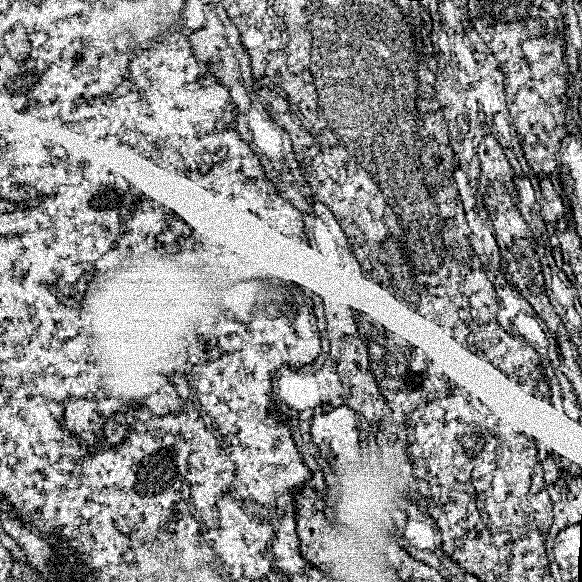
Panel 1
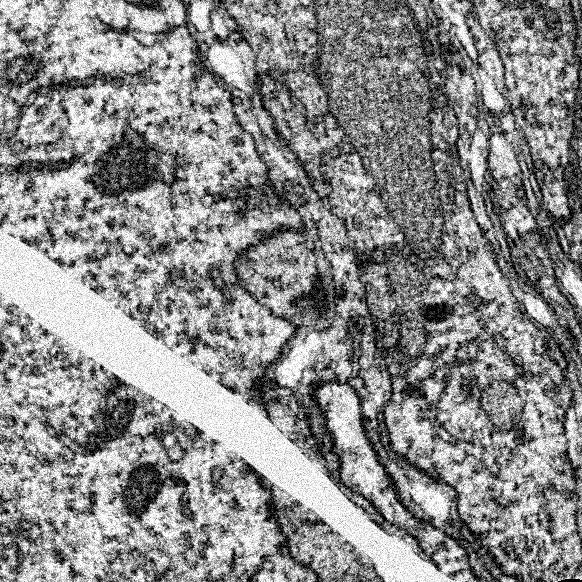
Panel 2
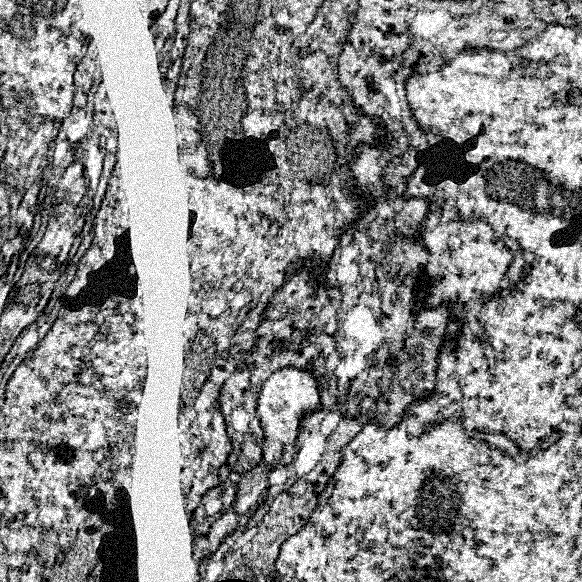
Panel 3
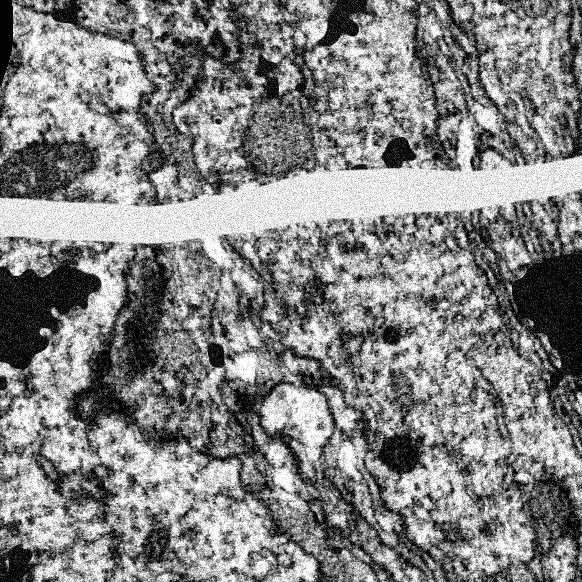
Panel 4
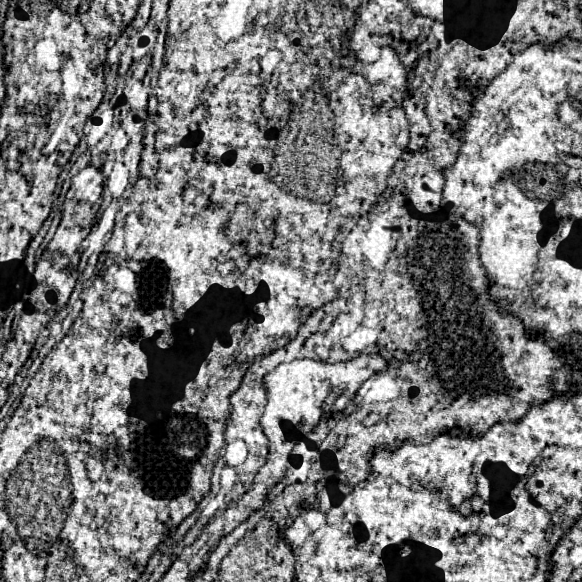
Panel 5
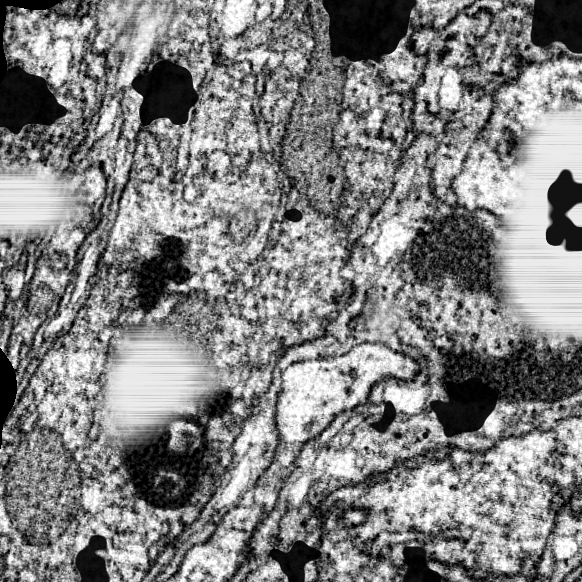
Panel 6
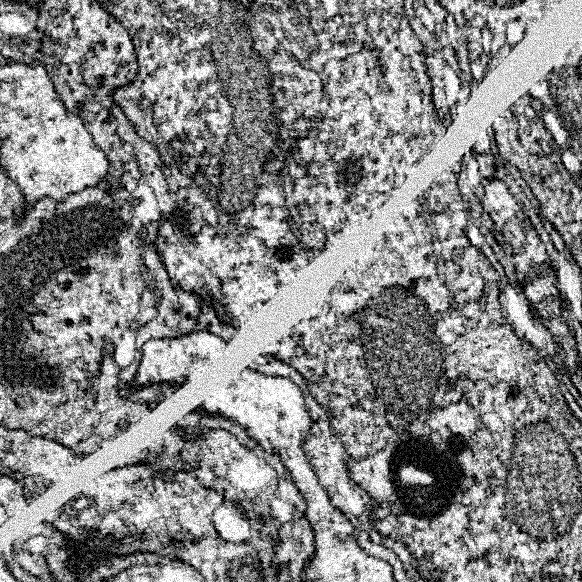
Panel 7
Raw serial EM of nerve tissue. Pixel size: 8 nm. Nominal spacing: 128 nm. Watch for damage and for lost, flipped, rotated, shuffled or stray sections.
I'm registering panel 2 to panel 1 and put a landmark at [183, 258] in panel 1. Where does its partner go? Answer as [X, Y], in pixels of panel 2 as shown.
[205, 225]

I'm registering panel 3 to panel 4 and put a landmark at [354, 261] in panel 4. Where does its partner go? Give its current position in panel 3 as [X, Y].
[259, 231]

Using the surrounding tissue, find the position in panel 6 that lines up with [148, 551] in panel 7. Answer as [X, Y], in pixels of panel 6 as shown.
[442, 541]

